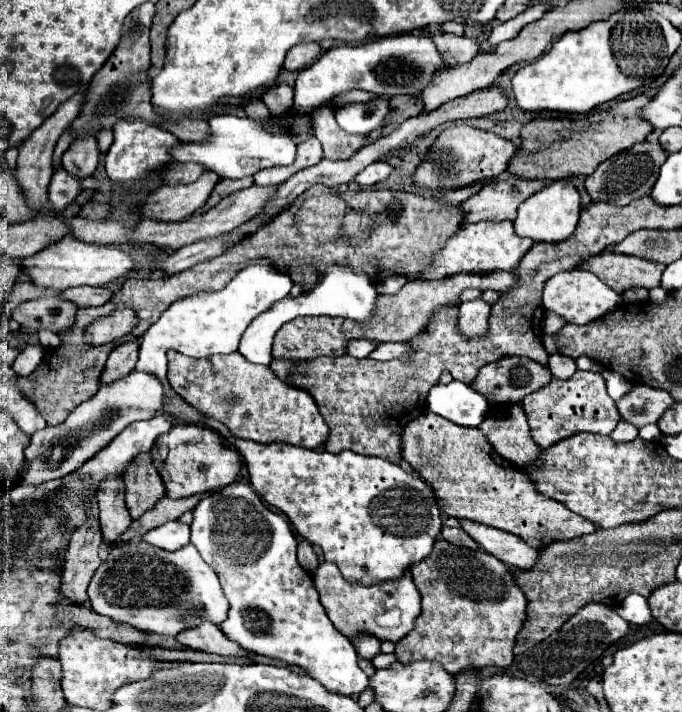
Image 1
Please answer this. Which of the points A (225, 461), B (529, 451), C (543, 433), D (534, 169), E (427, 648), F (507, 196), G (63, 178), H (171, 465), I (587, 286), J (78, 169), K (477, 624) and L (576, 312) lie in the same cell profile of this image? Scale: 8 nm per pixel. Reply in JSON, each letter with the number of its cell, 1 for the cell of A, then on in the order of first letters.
{"A":1,"B":2,"C":3,"D":4,"E":5,"F":6,"G":7,"H":1,"I":8,"J":9,"K":5,"L":8}

